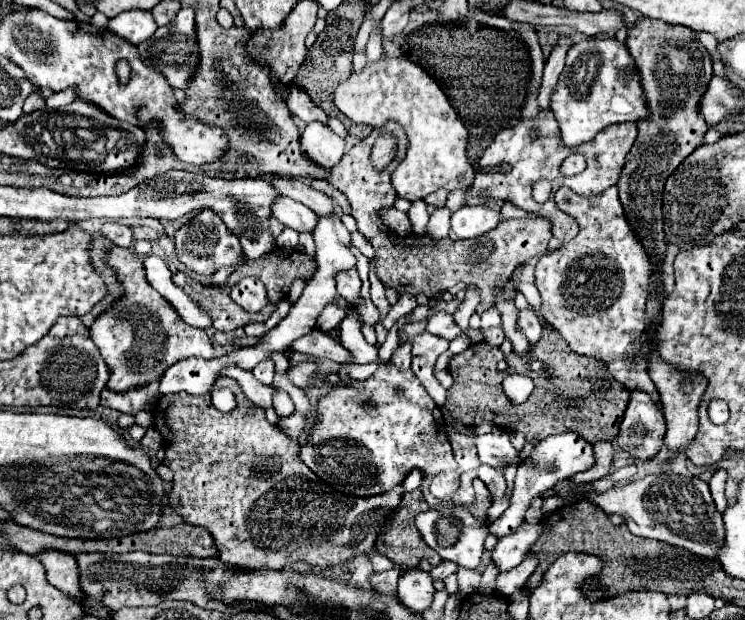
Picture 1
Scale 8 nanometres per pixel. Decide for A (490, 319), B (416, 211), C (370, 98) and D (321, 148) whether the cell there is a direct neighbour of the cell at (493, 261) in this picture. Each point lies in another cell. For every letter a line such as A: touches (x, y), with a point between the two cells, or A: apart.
A: touches (487, 309)
B: touches (418, 233)
C: touches (395, 190)
D: touches (339, 161)

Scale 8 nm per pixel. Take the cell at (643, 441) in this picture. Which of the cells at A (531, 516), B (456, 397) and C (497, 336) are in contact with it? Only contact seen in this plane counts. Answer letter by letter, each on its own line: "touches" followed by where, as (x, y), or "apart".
A: apart
B: touches (624, 414)
C: apart

